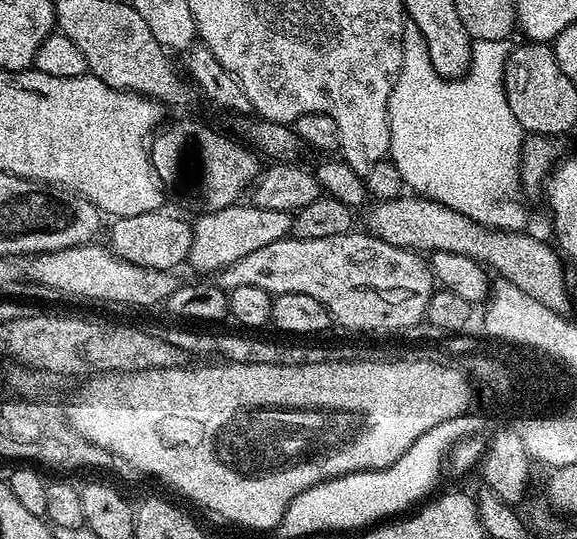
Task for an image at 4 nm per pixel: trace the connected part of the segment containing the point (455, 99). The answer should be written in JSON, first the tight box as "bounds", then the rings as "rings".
{"bounds":[389,24,526,233],"rings":[[[406,24],[402,36],[402,66],[398,72],[398,78],[394,81],[394,90],[390,96],[390,152],[389,160],[400,171],[405,188],[413,191],[419,197],[427,197],[436,203],[444,203],[444,207],[452,207],[452,211],[460,211],[460,215],[468,215],[476,223],[488,226],[489,229],[505,229],[508,233],[517,233],[525,230],[526,209],[522,206],[522,143],[524,130],[520,123],[516,123],[516,115],[512,115],[512,107],[508,107],[508,99],[504,91],[504,67],[510,54],[511,46],[506,41],[474,41],[470,46],[470,71],[465,77],[459,77],[456,81],[447,81],[432,67],[428,59],[428,47],[424,43],[424,35],[415,25]]]}

